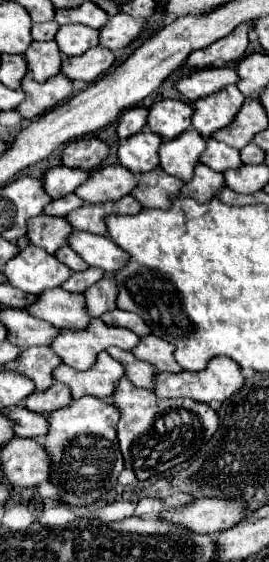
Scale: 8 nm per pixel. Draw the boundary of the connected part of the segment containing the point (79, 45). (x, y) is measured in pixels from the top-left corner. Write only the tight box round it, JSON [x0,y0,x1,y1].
[55,25,99,55]

